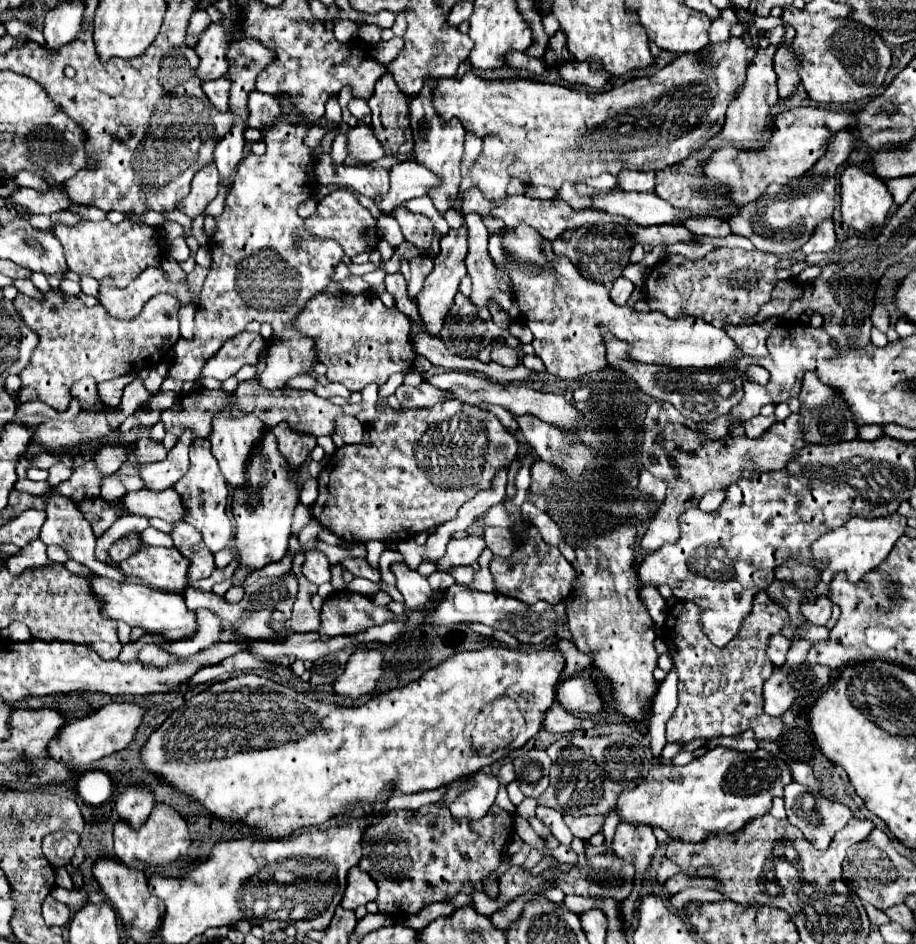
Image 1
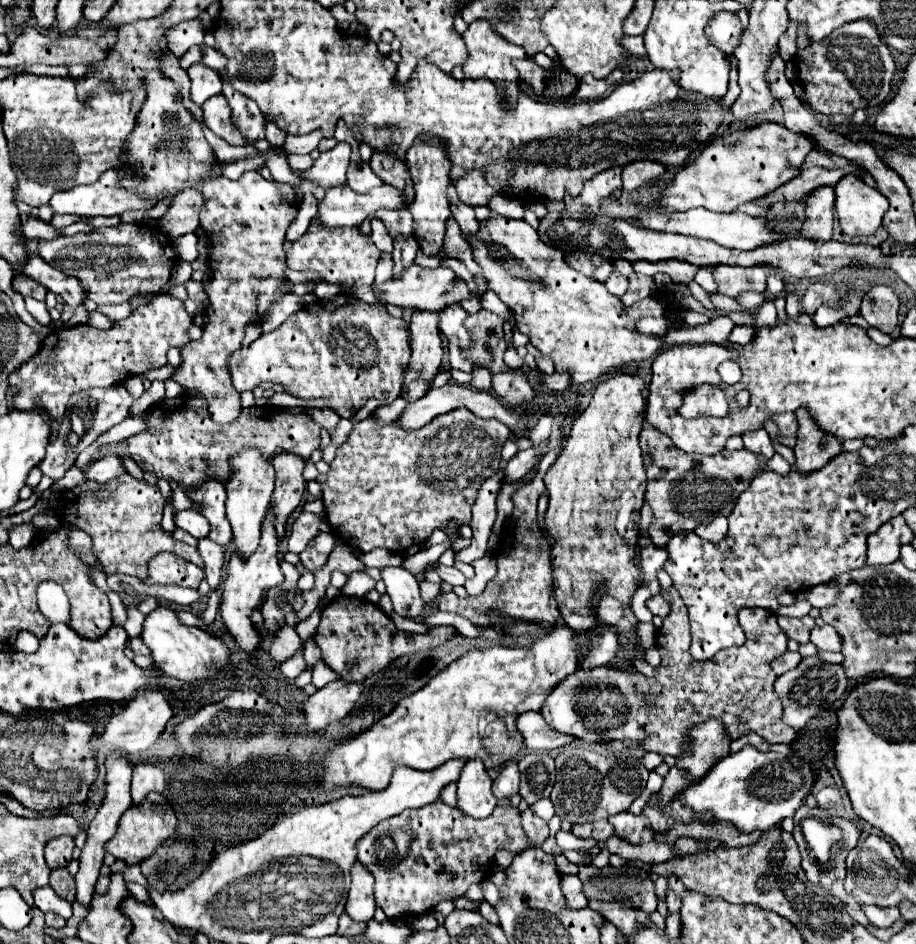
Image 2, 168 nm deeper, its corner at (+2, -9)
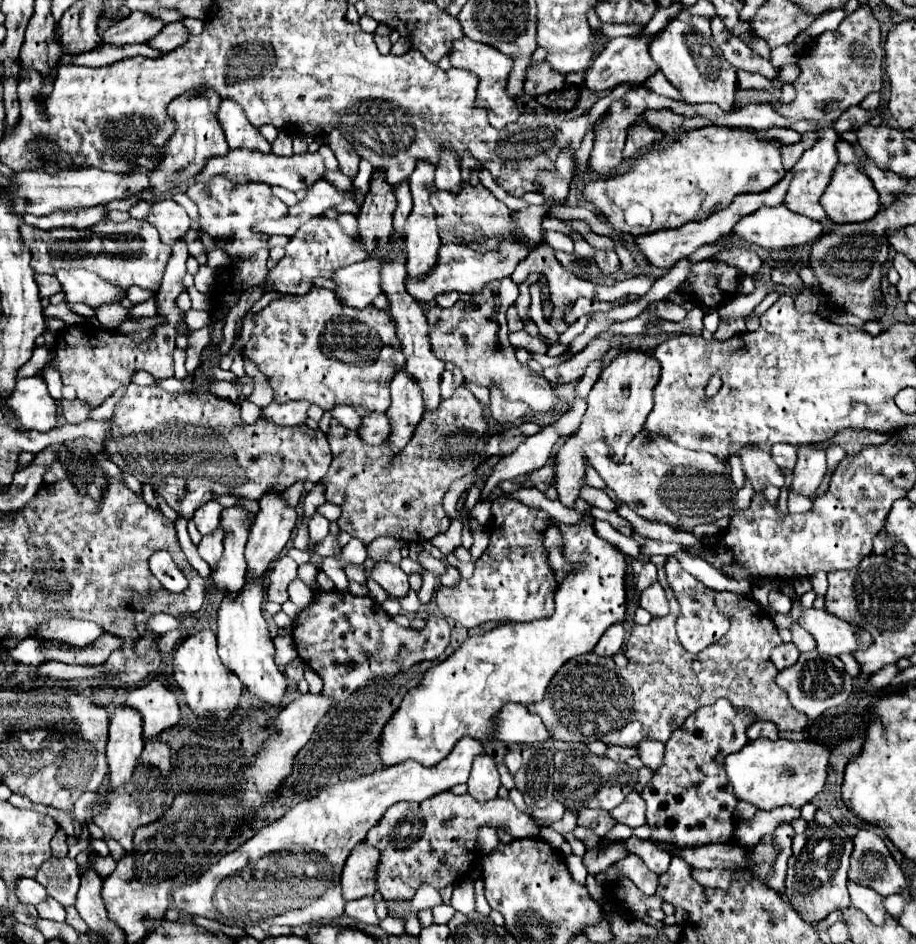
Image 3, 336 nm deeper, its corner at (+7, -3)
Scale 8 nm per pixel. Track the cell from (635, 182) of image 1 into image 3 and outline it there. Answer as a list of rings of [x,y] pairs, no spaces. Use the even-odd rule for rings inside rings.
[[[634,126],[628,132],[628,138],[626,138],[622,152],[623,157],[628,160],[628,158],[632,158],[632,156],[649,148],[654,142],[660,142],[660,139],[662,139],[662,134],[652,130],[650,126]]]

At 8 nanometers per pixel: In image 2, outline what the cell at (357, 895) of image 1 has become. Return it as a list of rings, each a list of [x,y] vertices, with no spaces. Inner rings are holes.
[[[355,862],[351,866],[351,890],[349,890],[345,912],[353,920],[365,920],[365,922],[373,920],[373,912],[375,912],[373,876],[361,862]]]

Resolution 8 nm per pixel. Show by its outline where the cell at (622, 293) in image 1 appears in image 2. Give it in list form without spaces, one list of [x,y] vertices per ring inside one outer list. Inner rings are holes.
[[[613,272],[613,274],[605,280],[605,286],[607,286],[607,290],[609,290],[611,294],[623,296],[625,290],[627,290],[627,286],[629,286],[629,282],[627,282],[627,278],[621,276],[619,272]]]

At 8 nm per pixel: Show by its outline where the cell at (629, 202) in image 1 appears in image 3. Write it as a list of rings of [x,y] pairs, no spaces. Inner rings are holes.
[[[782,204],[782,206],[774,206],[774,208],[760,208],[760,210],[756,210],[754,214],[742,216],[742,218],[734,224],[734,230],[732,230],[730,234],[736,236],[736,238],[740,238],[740,240],[746,240],[746,242],[758,244],[758,246],[762,246],[762,248],[768,248],[768,250],[780,250],[780,248],[786,248],[786,246],[810,244],[810,242],[818,240],[818,238],[824,234],[824,228],[822,228],[820,222],[810,220],[810,218],[806,218],[806,216],[800,216],[800,214],[788,210],[788,208]]]

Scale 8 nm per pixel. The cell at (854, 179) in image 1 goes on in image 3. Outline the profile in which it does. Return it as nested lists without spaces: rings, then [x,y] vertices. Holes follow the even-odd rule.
[[[838,164],[822,194],[822,206],[836,224],[866,222],[880,212],[878,192],[870,178],[854,164]]]

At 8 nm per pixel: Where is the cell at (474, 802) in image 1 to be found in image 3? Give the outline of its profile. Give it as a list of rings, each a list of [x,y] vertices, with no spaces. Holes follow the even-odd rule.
[[[482,754],[474,758],[472,772],[468,778],[468,794],[478,802],[486,802],[496,798],[498,788],[500,788],[500,774],[496,770],[492,756]]]

